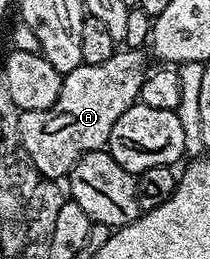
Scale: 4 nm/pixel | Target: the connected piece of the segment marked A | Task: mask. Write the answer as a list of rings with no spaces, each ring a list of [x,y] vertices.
[[[121,48],[111,60],[103,60],[103,64],[83,64],[62,77],[59,96],[51,108],[21,111],[21,147],[42,177],[64,179],[84,154],[102,149],[108,143],[115,120],[141,97],[141,85],[147,73],[143,55],[141,50]]]

